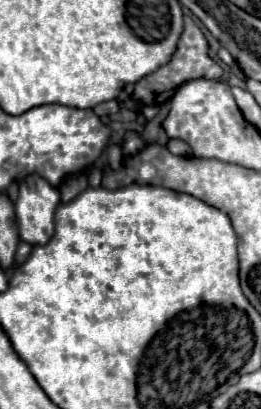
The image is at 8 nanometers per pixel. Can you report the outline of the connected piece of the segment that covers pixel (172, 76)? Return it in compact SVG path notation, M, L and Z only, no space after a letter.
M186 16L184 18L184 32L178 40L176 52L172 54L170 62L166 62L164 66L160 66L156 72L152 72L150 76L144 76L140 82L136 82L134 88L134 98L138 98L144 104L162 104L168 98L172 98L172 94L176 92L176 88L188 80L194 78L208 78L208 80L218 80L222 76L222 68L208 56L208 44L206 38L202 34L202 30L196 26L196 22Z

